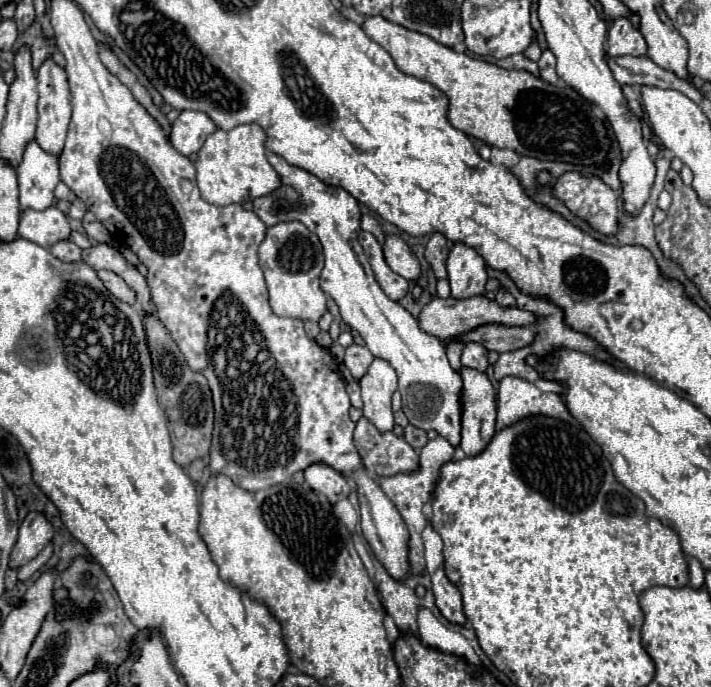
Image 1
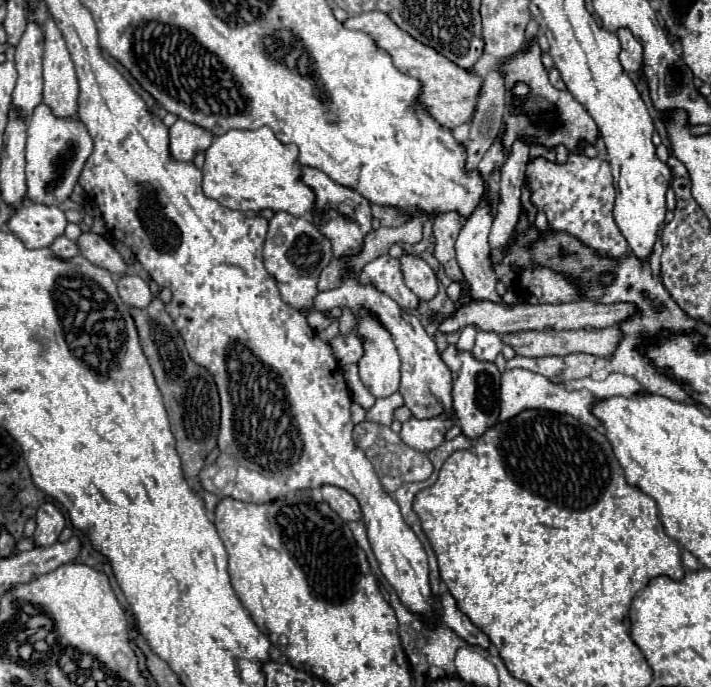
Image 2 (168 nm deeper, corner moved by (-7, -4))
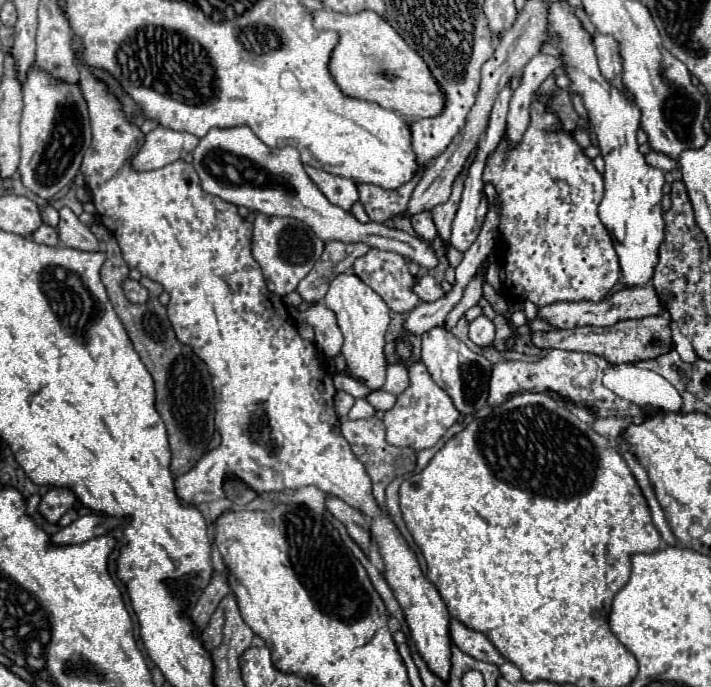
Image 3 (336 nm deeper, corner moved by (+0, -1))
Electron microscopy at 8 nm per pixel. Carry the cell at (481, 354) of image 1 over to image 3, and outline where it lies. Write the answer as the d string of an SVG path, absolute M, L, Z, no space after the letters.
M480 315L478 319L474 319L470 323L468 335L470 335L470 341L474 345L478 345L478 347L484 349L484 347L492 345L492 341L494 341L494 323L490 319L486 319L484 315Z

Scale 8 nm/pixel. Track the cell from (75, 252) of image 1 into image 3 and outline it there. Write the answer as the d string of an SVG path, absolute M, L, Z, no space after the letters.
M44 223L42 227L38 227L32 233L32 239L36 243L42 243L42 245L58 245L58 231L54 227L50 227L50 225Z

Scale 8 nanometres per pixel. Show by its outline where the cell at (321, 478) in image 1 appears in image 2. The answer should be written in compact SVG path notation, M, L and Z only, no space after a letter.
M323 486L321 492L323 492L323 500L325 500L345 522L361 520L359 502L357 502L349 492L345 492L343 488L337 488L337 486Z

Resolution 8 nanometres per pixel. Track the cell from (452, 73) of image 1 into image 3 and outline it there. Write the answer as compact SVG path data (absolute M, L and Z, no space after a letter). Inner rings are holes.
M322 9L314 11L314 25L318 29L334 29L340 33L338 47L330 59L330 73L334 75L338 87L342 87L342 93L374 101L410 119L436 117L444 111L446 95L430 73L428 63L378 13L360 11L354 15L344 15ZM384 71L396 75L396 79L384 79Z

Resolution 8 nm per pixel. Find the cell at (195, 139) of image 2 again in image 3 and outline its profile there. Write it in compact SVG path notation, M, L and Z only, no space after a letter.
M158 125L154 131L150 131L146 135L144 147L132 159L132 165L138 171L160 169L168 163L174 163L174 161L186 157L190 151L194 151L198 141L200 139L196 135Z

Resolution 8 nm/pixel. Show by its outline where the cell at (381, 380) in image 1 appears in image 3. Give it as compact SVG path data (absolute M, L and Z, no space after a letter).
M342 273L336 279L330 281L326 299L324 299L326 307L334 311L340 331L344 335L344 347L342 347L342 355L346 357L348 369L350 373L364 381L366 387L370 389L380 389L384 385L386 379L386 367L388 367L388 357L384 353L384 335L390 323L390 309L384 303L384 299L372 291L368 285L364 285L356 275L352 273Z

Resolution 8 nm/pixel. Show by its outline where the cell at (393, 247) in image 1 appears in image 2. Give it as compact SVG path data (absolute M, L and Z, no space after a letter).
M413 254L401 256L401 270L405 276L405 284L411 288L413 294L417 294L421 300L435 298L439 290L439 280L435 272L429 268L429 264Z

